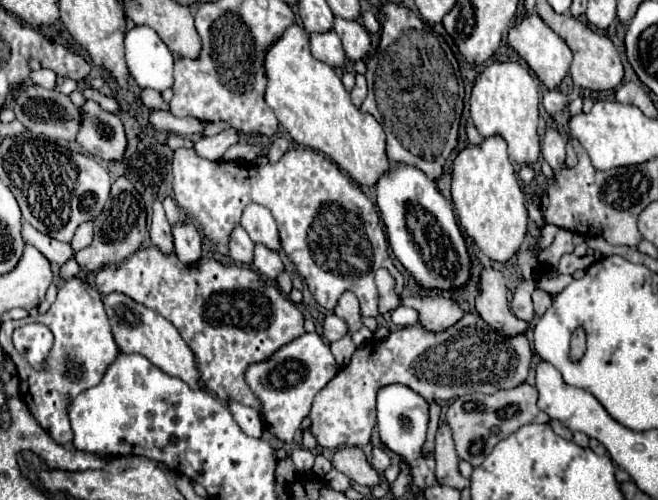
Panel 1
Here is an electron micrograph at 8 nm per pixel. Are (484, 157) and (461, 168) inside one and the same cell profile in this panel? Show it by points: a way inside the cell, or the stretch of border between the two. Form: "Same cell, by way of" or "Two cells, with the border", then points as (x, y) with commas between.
Same cell, by way of (475, 173)

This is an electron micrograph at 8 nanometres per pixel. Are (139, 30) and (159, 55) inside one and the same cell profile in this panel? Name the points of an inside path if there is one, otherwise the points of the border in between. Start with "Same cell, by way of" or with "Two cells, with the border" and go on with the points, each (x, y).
Same cell, by way of (156, 55)

